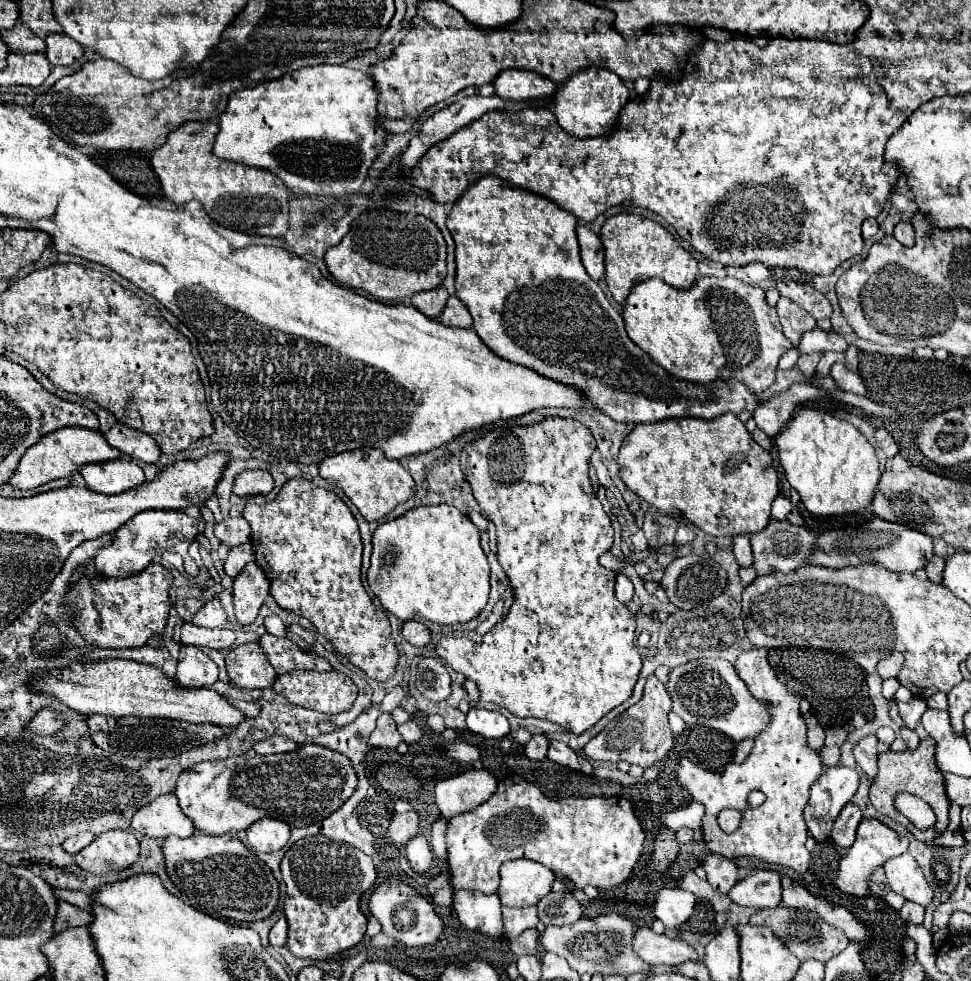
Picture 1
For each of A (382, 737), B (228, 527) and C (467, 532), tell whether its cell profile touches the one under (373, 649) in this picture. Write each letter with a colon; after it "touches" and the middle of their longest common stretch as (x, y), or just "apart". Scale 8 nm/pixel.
A: apart
B: touches (250, 526)
C: touches (386, 611)

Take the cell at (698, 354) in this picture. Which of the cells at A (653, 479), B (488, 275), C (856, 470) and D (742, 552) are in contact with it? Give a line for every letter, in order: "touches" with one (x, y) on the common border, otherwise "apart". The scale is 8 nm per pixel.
A: apart
B: touches (672, 374)
C: apart
D: apart

